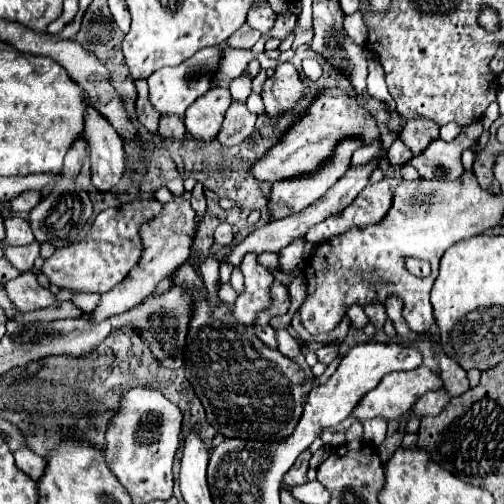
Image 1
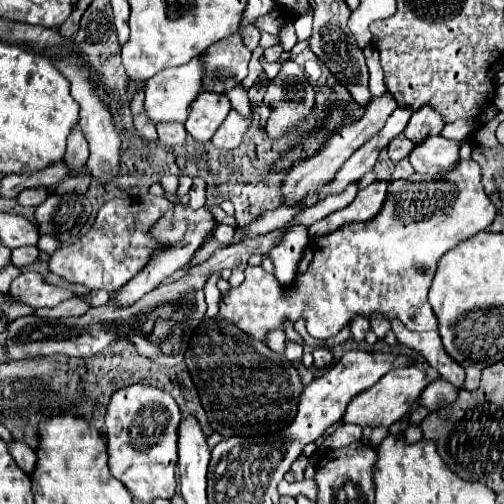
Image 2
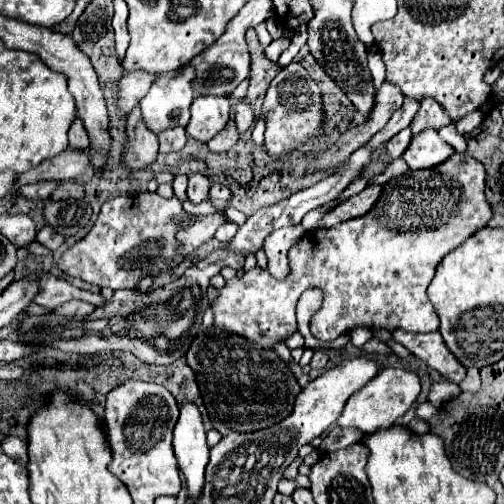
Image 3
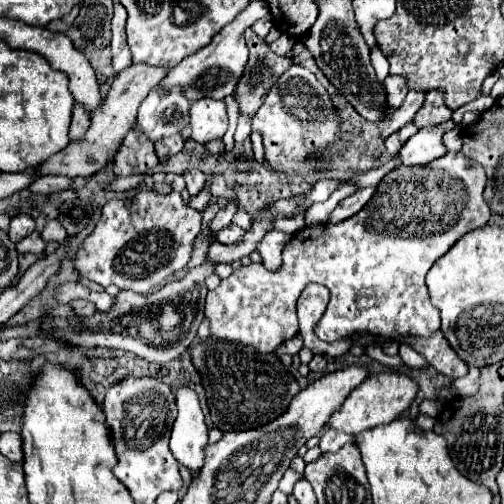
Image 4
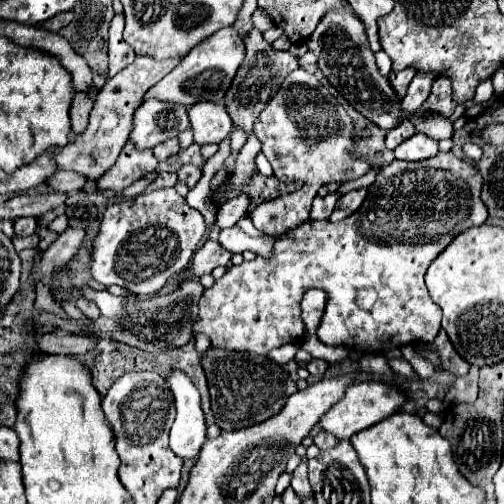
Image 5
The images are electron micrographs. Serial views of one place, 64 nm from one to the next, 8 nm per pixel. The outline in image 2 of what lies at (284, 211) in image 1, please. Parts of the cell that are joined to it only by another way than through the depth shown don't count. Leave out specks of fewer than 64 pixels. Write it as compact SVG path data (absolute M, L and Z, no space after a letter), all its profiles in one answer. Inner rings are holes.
M384 92L382 96L372 98L372 100L370 100L370 106L366 108L366 114L364 114L358 122L352 122L352 124L344 126L340 132L336 132L336 134L328 140L328 144L326 144L320 152L316 152L314 156L310 156L310 158L298 162L298 164L290 170L290 174L284 178L284 188L282 188L284 202L286 202L286 204L296 204L296 200L302 200L308 192L316 192L322 184L330 182L330 180L334 178L336 170L338 170L362 144L366 144L376 132L380 132L380 128L384 128L388 116L390 116L396 108L398 108L398 104L396 104L396 100L394 100L388 92Z

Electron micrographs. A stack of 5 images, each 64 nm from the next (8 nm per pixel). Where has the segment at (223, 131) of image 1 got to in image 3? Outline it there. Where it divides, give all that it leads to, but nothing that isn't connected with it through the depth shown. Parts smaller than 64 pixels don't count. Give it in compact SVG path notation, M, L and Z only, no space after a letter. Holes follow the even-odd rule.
M228 124L228 126L224 128L224 132L220 132L220 136L216 136L214 140L208 142L208 148L210 148L212 152L226 152L226 150L230 150L230 148L236 144L236 140L238 140L236 126L234 126L234 124Z

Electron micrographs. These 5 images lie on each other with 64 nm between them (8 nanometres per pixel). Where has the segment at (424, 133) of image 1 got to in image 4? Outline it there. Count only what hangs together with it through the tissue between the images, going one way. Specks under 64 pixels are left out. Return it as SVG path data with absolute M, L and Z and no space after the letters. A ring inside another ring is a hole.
M428 92L422 108L414 116L414 124L418 128L424 126L436 126L442 122L448 122L452 118L452 110L444 104L444 92Z

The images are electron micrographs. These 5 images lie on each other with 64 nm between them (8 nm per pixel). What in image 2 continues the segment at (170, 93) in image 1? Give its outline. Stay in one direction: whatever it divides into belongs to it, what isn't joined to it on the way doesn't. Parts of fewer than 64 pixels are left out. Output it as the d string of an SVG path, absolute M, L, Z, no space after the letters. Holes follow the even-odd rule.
M198 58L190 60L184 66L168 68L168 70L158 72L156 76L152 76L148 80L146 100L144 100L144 110L146 110L148 118L154 124L162 124L162 122L180 122L180 124L184 124L186 118L188 118L188 108L200 92L200 78L202 78L202 68L200 68Z

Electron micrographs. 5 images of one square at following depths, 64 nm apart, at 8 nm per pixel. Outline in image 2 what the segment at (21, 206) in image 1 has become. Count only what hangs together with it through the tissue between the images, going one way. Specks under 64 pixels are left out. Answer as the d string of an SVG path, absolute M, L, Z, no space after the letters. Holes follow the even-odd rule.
M24 188L18 194L18 202L22 206L38 206L48 198L48 188Z

